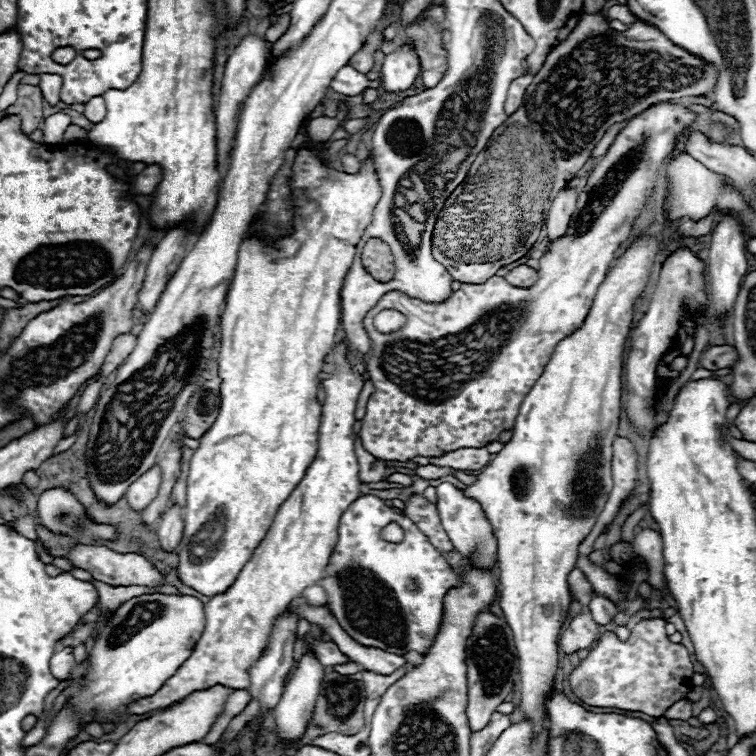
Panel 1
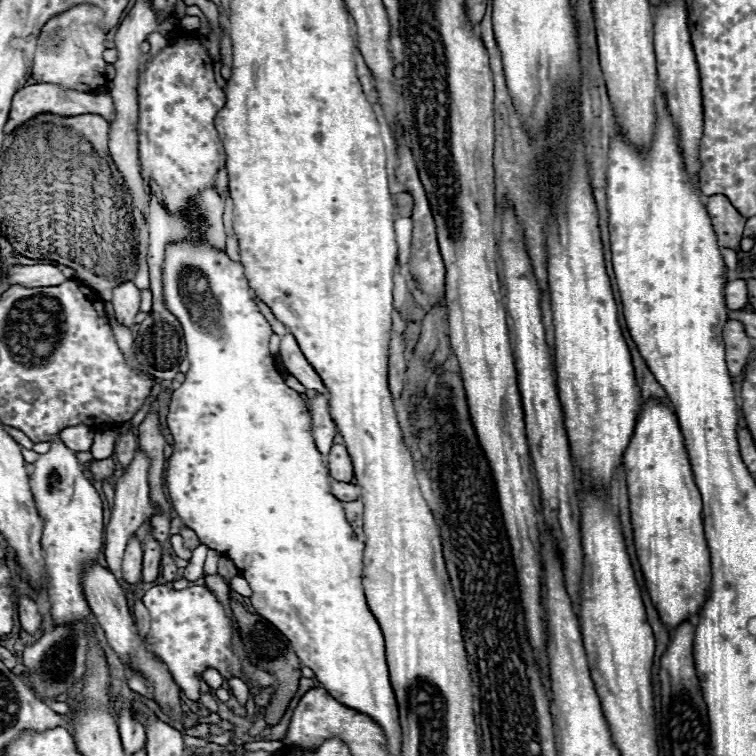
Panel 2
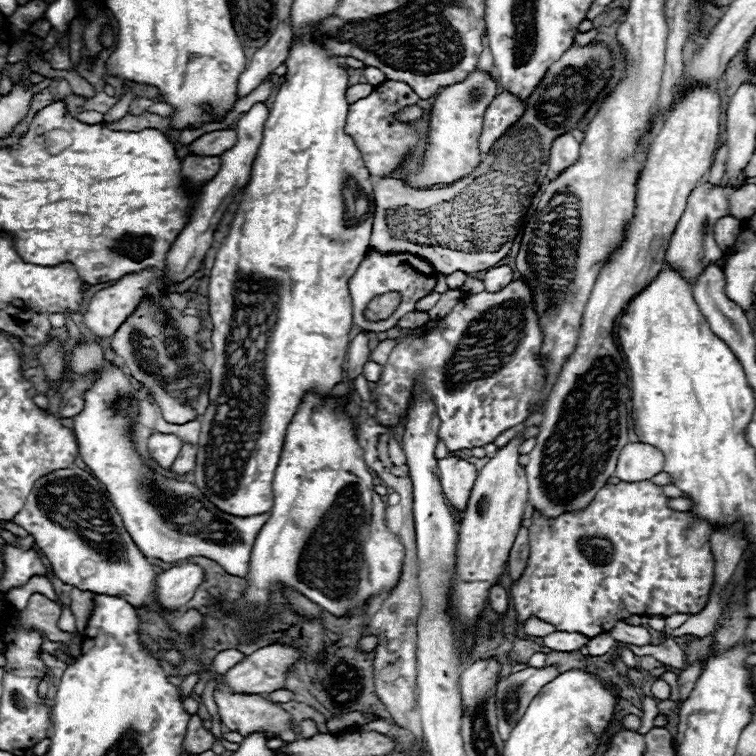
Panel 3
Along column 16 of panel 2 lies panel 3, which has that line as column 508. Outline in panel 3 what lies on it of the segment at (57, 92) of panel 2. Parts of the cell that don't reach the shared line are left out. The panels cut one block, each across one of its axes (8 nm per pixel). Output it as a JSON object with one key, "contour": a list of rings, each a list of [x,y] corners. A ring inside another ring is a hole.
{"contour":[[[500,92],[494,102],[488,106],[484,114],[484,128],[482,128],[482,138],[480,138],[480,150],[486,154],[490,146],[506,132],[506,126],[512,126],[524,110],[524,102],[510,94],[510,92]]]}

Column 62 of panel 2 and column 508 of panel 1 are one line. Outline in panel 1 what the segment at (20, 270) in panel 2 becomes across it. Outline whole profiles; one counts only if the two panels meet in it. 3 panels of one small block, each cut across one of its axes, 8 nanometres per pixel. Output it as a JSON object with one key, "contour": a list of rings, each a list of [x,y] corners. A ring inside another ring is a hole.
{"contour":[[[516,266],[508,276],[506,280],[512,284],[512,286],[532,286],[536,280],[538,280],[538,272],[530,266]]]}

